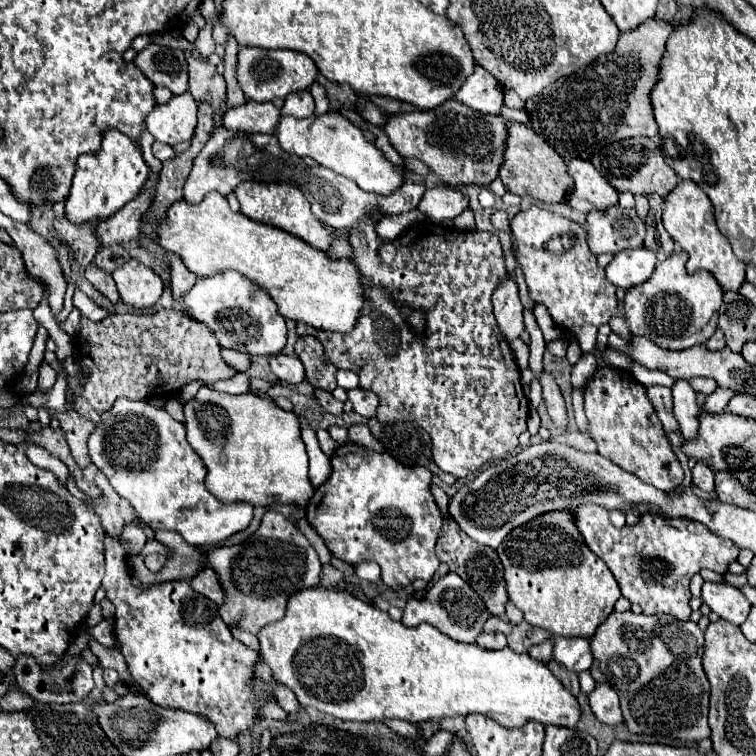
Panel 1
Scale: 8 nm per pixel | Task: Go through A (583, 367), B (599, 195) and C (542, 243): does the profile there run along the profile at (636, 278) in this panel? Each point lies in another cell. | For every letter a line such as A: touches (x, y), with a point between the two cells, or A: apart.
A: apart
B: apart
C: touches (608, 279)

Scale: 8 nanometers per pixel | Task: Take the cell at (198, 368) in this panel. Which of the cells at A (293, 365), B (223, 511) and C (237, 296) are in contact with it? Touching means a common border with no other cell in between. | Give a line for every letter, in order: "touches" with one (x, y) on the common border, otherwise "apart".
A: apart
B: touches (116, 400)
C: touches (209, 330)

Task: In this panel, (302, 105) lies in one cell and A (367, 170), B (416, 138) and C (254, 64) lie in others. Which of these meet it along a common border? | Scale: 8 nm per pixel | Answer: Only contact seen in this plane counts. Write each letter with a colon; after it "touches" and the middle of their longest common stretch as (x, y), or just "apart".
A: touches (297, 117)
B: apart
C: touches (296, 91)

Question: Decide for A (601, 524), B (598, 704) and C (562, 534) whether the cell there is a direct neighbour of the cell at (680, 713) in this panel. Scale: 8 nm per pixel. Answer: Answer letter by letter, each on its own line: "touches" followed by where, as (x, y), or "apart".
A: touches (667, 614)
B: touches (618, 697)
C: touches (600, 624)

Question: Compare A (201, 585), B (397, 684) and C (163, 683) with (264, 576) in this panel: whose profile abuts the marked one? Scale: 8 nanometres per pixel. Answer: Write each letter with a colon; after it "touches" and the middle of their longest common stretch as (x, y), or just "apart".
A: touches (218, 581)
B: touches (285, 607)
C: touches (223, 619)

